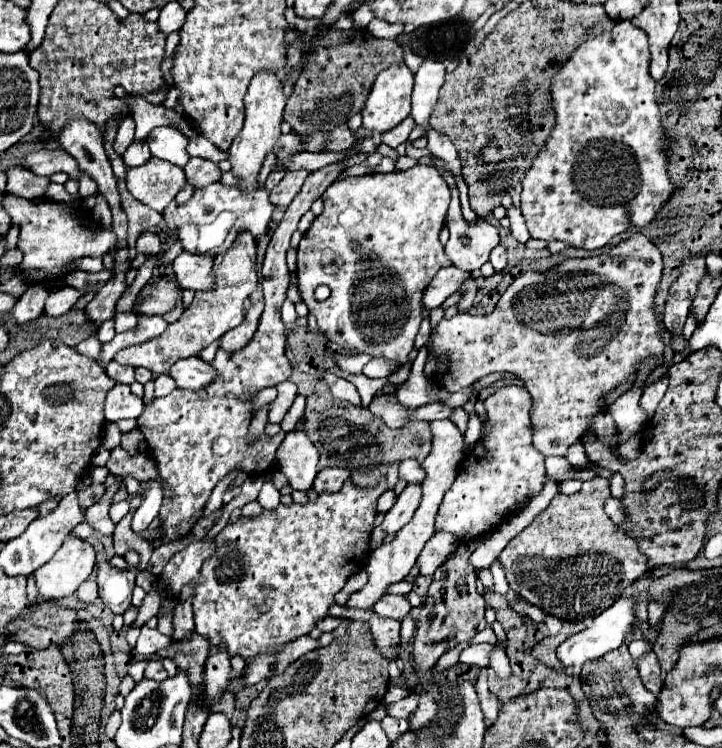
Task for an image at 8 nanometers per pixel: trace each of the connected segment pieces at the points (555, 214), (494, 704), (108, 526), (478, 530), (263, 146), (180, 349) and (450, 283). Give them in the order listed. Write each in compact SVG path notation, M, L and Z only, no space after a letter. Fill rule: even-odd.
M621 20L611 32L603 32L573 50L559 76L555 74L551 102L557 124L527 170L521 192L521 212L533 238L545 242L563 240L575 248L599 250L631 226L647 226L675 192L669 176L671 138L663 132L661 110L655 98L657 82L649 74L649 58L647 34L633 26L631 20ZM627 194L635 196L625 202Z
M482 668L480 676L475 684L476 692L480 701L480 706L486 720L492 720L492 724L497 720L502 704L497 697L492 694L487 683L487 669Z
M115 480L109 488L107 488L107 492L103 494L103 498L97 502L97 504L93 504L91 508L87 508L85 510L85 514L87 514L87 524L91 524L99 534L103 534L103 536L113 536L113 530L115 530L115 524L111 522L111 518L109 518L109 506L111 506L111 500L113 500L113 496L115 496L115 492L119 490L119 480Z
M503 386L485 400L491 430L483 432L479 444L473 448L475 464L465 466L457 474L453 486L447 490L447 494L439 506L439 512L437 512L435 530L451 532L461 540L473 540L481 534L487 534L489 530L495 530L497 524L503 524L513 512L523 508L523 504L527 500L531 500L533 496L537 496L541 492L543 478L545 478L545 464L543 464L543 454L531 446L531 432L533 432L531 418L529 418L531 402L533 400L523 386Z
M263 70L263 74L257 74L255 78L251 78L251 86L245 94L245 126L229 148L229 154L231 154L229 162L233 164L231 172L241 178L239 188L243 192L251 192L251 190L259 188L257 186L257 174L261 170L265 154L273 148L273 144L281 136L279 124L283 122L283 108L287 102L287 94L285 94L283 86L279 86L279 82L281 80L277 78L277 74Z
M247 232L239 234L239 238L231 246L231 250L227 250L227 254L223 254L215 260L213 272L215 272L217 288L209 290L209 292L197 292L193 304L183 312L181 320L177 320L175 324L169 324L167 330L159 338L153 338L151 342L143 342L139 346L119 350L115 354L115 360L119 364L127 364L133 368L137 368L137 366L149 368L153 374L165 374L173 362L195 356L199 350L209 346L213 340L219 340L225 332L239 326L245 318L243 302L257 286L255 252L257 252L255 238Z
M447 266L443 270L437 272L437 276L431 280L429 288L423 294L423 304L425 308L433 310L437 306L441 306L453 292L457 292L461 288L461 284L469 278L471 274L465 274L463 270L455 268L455 266Z

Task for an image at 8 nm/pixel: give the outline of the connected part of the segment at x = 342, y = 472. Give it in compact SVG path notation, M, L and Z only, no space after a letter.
M323 468L313 482L313 490L317 494L323 494L325 490L327 492L337 492L347 478L349 478L347 468Z

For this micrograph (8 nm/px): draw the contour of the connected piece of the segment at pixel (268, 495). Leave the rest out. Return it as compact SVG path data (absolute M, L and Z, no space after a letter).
M264 483L257 499L263 508L272 510L280 504L280 497L280 491L272 483Z

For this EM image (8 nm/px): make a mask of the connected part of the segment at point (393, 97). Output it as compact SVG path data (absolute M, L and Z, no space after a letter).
M405 64L385 68L367 96L361 110L363 126L371 132L387 132L403 122L411 112L413 72Z

